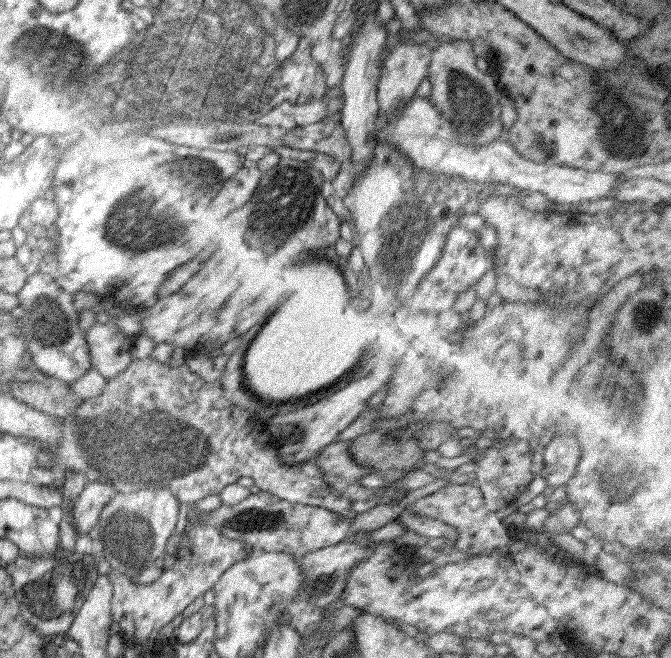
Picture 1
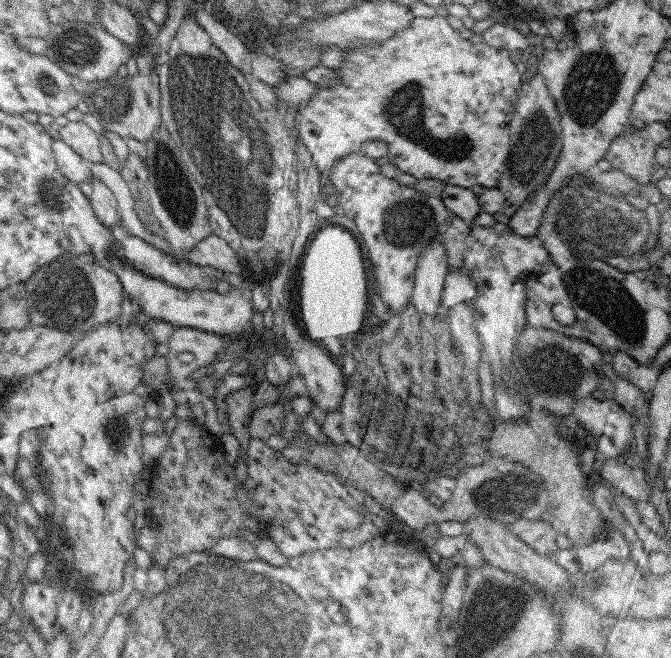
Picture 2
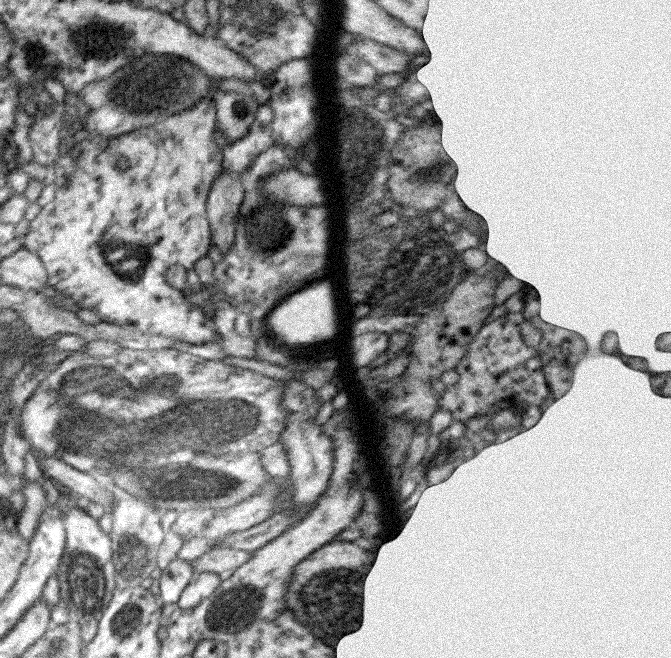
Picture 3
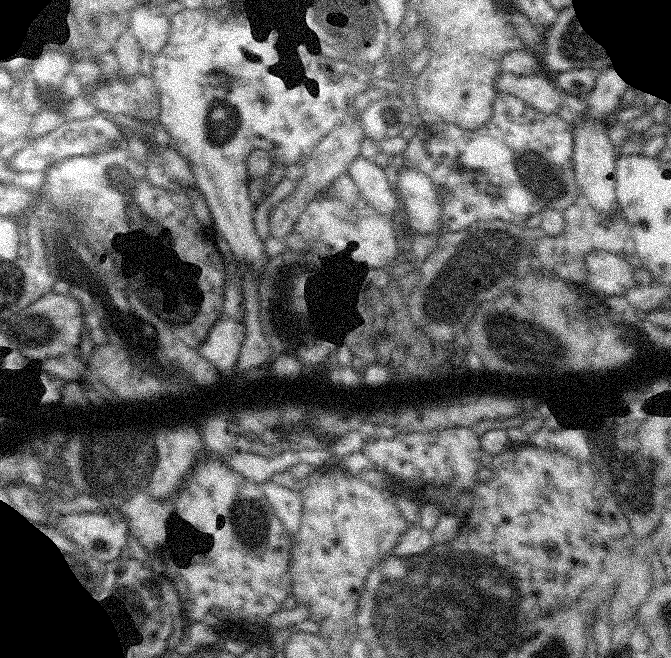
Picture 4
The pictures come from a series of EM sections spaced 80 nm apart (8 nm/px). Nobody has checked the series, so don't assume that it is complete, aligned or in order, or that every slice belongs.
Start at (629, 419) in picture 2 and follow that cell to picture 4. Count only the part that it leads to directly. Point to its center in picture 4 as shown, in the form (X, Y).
(605, 273)

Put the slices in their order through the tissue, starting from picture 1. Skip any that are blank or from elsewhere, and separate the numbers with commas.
1, 2, 3, 4

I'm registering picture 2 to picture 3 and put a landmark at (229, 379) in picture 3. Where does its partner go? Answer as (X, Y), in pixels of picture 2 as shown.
(282, 208)

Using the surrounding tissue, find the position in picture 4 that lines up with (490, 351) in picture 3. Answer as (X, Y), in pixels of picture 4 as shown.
(434, 440)

